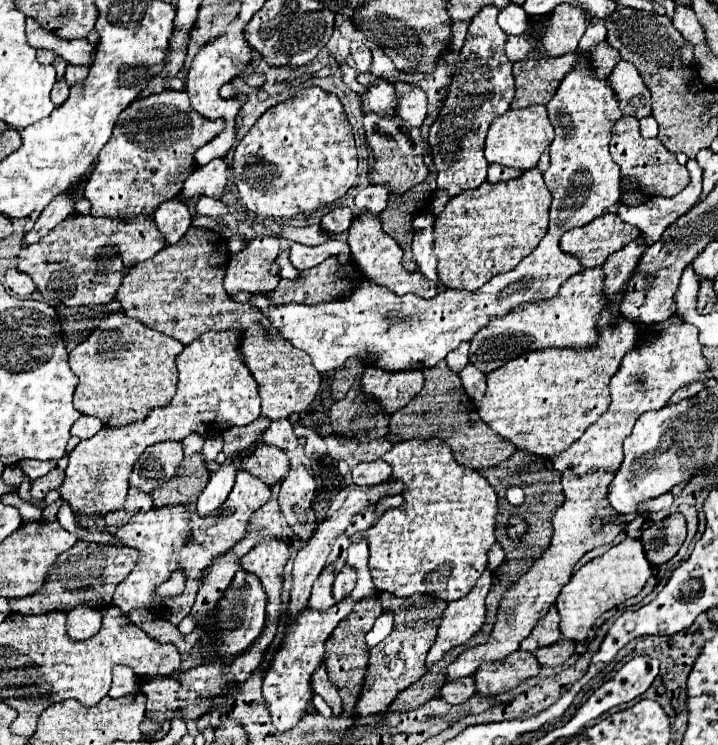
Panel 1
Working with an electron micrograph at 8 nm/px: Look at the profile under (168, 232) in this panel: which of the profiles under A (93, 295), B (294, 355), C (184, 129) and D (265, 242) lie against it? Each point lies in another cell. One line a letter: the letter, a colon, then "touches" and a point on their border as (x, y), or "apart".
A: touches (159, 231)
B: touches (179, 239)
C: touches (160, 204)
D: apart

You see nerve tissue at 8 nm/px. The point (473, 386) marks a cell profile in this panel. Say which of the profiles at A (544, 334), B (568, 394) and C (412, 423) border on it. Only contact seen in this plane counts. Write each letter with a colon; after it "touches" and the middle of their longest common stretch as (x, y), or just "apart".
A: touches (477, 368)
B: touches (484, 392)
C: touches (466, 392)

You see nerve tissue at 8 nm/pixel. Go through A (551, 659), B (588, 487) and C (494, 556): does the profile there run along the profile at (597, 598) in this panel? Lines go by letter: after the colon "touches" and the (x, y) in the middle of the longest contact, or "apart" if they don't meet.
A: touches (569, 638)
B: touches (562, 586)
C: apart

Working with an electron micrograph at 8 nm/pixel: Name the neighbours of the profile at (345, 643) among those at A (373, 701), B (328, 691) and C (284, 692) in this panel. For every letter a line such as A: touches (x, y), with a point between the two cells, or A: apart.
A: touches (364, 679)
B: touches (335, 686)
C: touches (335, 629)

